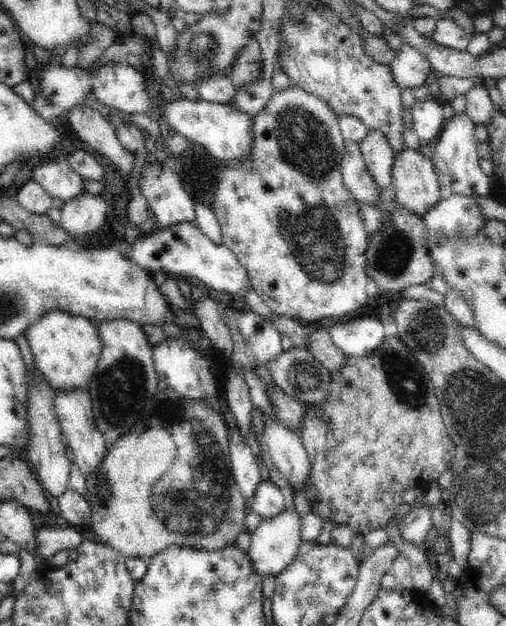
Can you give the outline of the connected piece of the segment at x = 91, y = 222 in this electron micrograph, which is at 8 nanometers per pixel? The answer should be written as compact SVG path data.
M83 193L64 203L61 210L60 226L67 235L87 237L93 235L104 225L107 217L107 204L97 195Z

